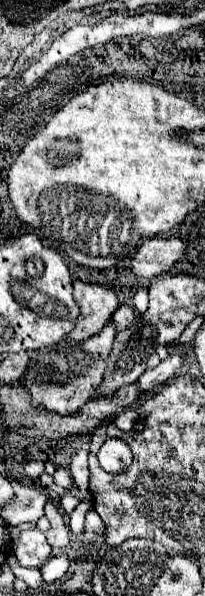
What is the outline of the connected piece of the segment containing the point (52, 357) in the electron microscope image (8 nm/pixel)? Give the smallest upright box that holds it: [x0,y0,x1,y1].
[20,324,116,414]

